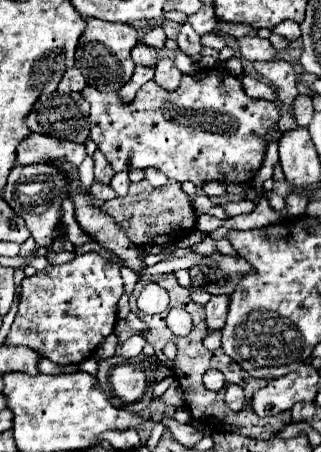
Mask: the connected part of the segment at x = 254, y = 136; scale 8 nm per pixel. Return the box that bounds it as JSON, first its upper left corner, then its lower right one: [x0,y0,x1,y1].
[82,68,280,188]

